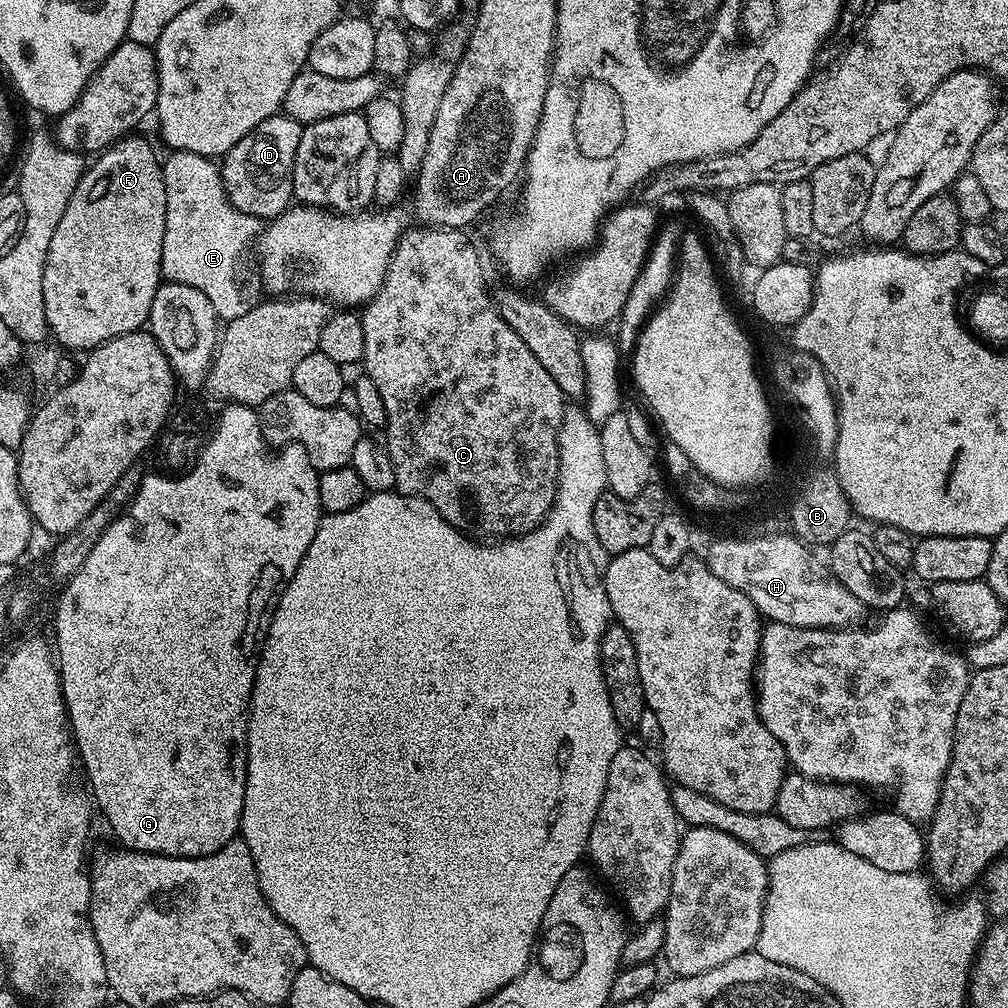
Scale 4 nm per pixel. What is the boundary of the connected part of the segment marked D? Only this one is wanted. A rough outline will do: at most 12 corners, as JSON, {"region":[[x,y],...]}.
{"region":[[266,118],[222,157],[230,202],[251,216],[293,203],[302,126]]}

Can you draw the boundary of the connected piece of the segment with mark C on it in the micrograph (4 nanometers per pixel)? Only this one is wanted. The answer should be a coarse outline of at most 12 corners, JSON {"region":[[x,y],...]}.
{"region":[[409,227],[362,312],[395,491],[524,536],[565,394],[475,246]]}

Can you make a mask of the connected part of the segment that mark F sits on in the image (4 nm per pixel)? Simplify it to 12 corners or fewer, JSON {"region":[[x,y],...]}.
{"region":[[140,134],[99,153],[54,230],[61,349],[148,323],[166,186]]}

